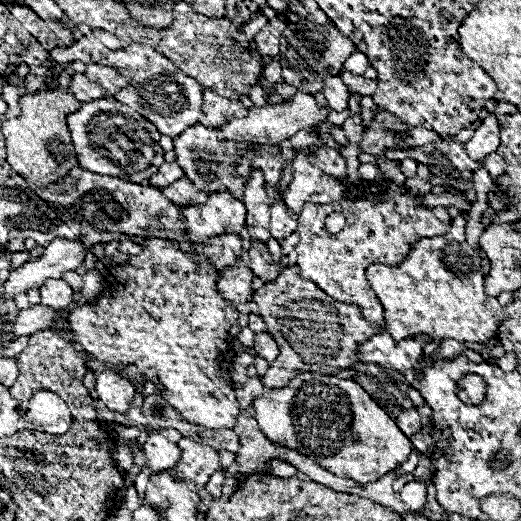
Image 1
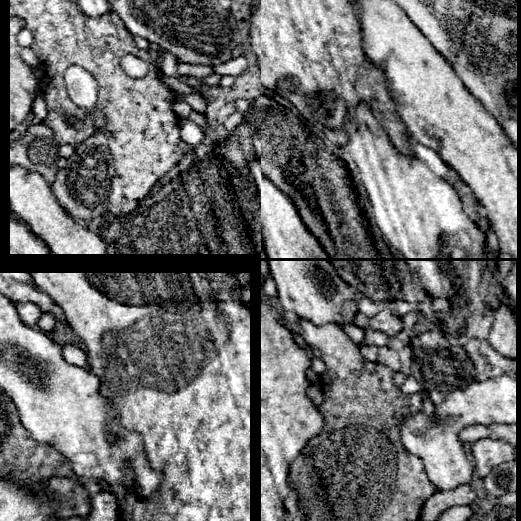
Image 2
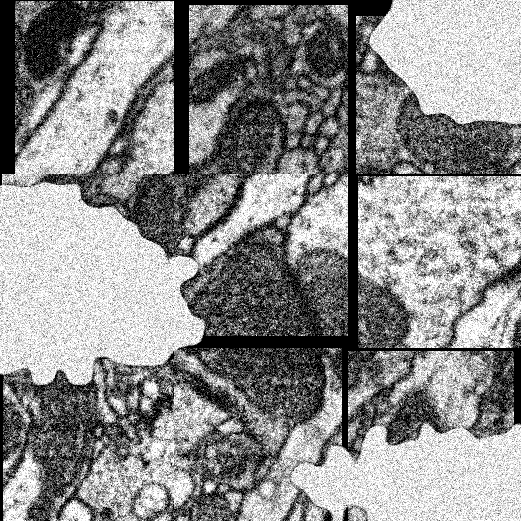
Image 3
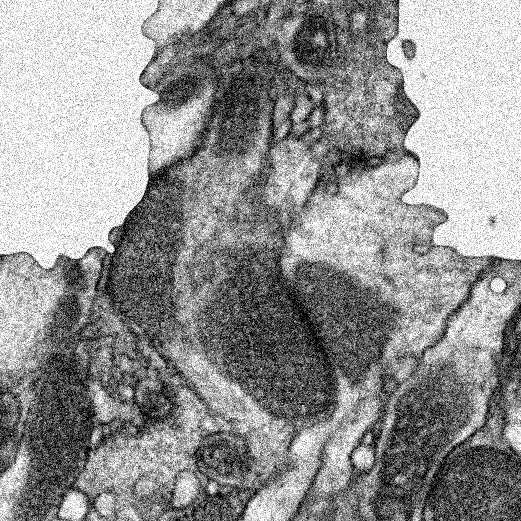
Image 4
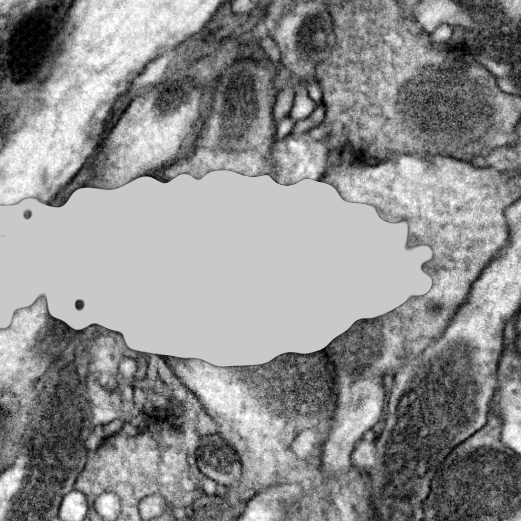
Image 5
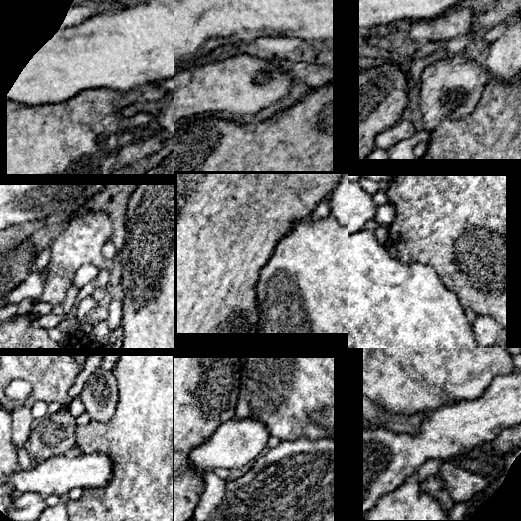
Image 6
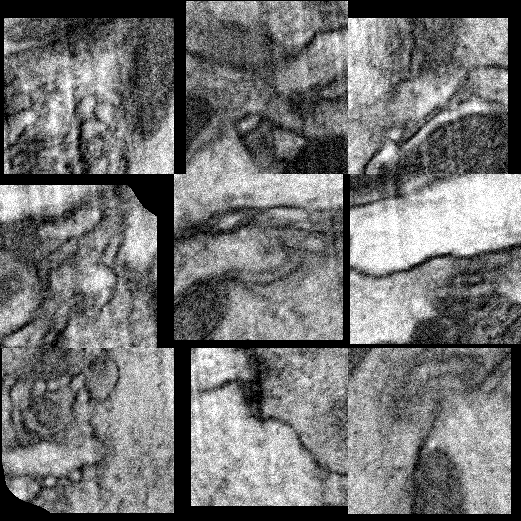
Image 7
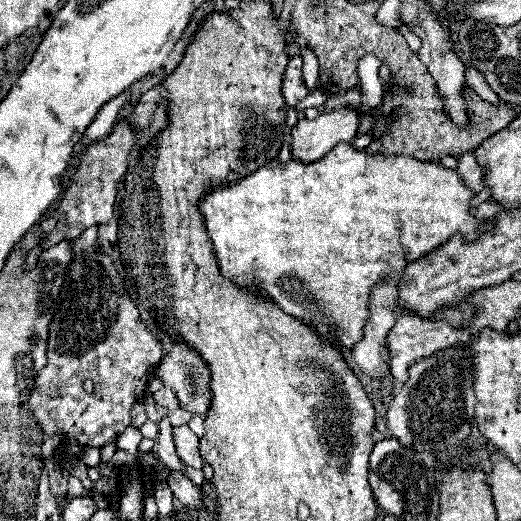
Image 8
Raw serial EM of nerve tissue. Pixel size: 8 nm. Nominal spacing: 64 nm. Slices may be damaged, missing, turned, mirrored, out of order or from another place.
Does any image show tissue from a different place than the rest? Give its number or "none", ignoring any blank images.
1

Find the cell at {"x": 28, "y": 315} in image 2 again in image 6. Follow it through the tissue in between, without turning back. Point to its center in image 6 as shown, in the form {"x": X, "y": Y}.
{"x": 211, "y": 496}

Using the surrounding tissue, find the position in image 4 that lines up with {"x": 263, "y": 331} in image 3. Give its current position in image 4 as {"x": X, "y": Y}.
{"x": 263, "y": 343}

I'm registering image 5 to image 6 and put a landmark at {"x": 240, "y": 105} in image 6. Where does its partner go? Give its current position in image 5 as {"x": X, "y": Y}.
{"x": 160, "y": 146}

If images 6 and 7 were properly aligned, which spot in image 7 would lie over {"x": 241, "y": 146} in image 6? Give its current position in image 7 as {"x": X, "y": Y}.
{"x": 252, "y": 314}

